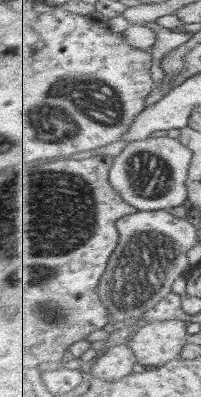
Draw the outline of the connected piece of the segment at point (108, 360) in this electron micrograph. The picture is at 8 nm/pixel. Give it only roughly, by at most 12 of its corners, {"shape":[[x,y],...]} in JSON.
{"shape":[[127,341],[111,346],[91,367],[94,377],[121,380],[137,355]]}

